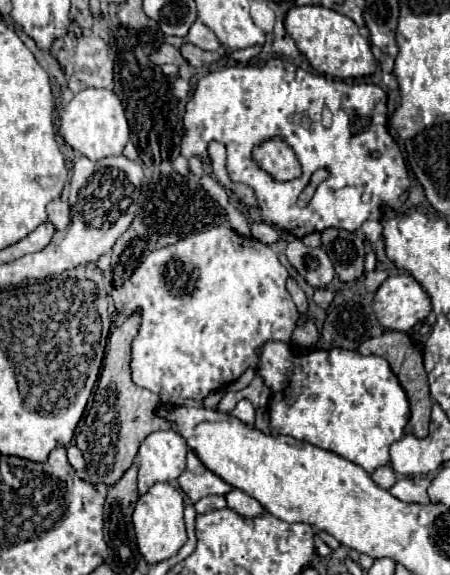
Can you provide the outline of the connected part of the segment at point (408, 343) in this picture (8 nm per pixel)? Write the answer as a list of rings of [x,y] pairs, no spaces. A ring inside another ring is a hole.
[[[383,332],[381,336],[369,338],[359,346],[361,354],[377,354],[383,356],[385,360],[389,360],[391,370],[399,376],[401,386],[407,392],[409,404],[411,404],[411,420],[407,424],[407,432],[411,432],[417,438],[425,438],[427,436],[427,426],[429,426],[429,418],[431,418],[431,396],[429,396],[429,384],[427,384],[427,372],[423,368],[423,352],[415,346],[415,342],[405,334],[405,332]]]

